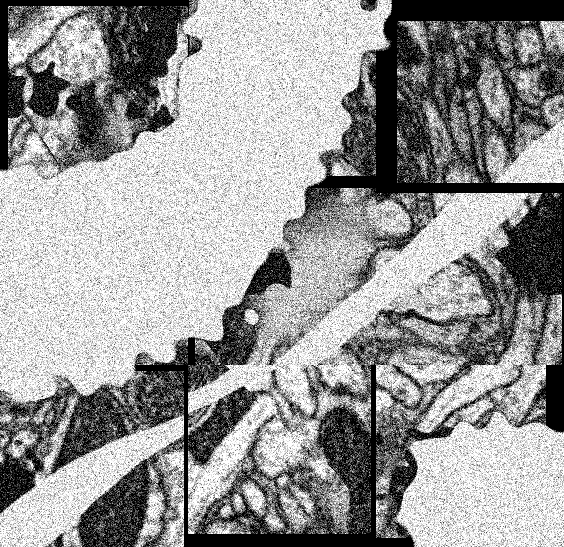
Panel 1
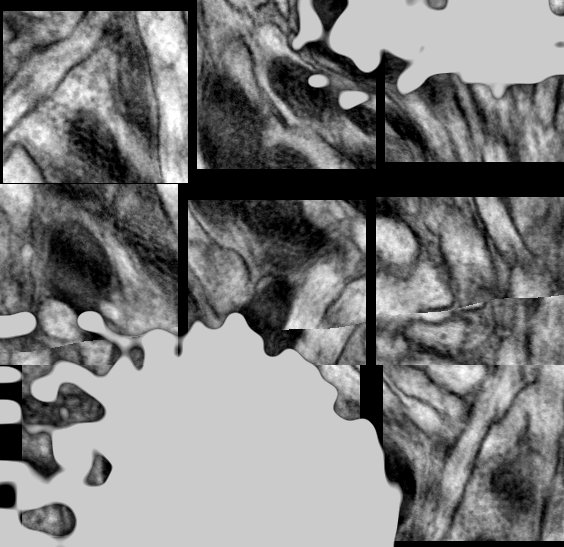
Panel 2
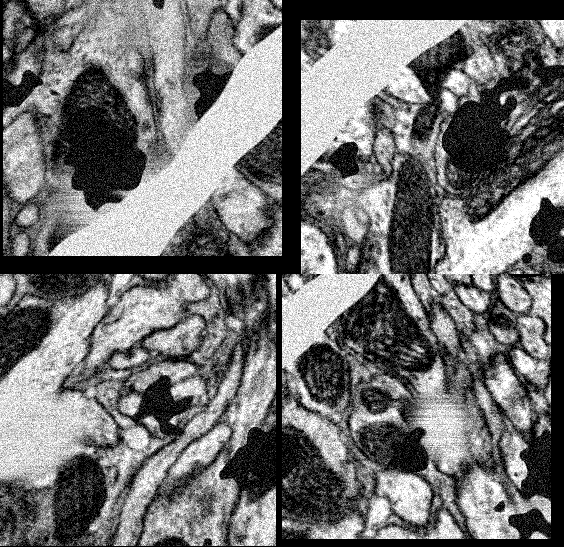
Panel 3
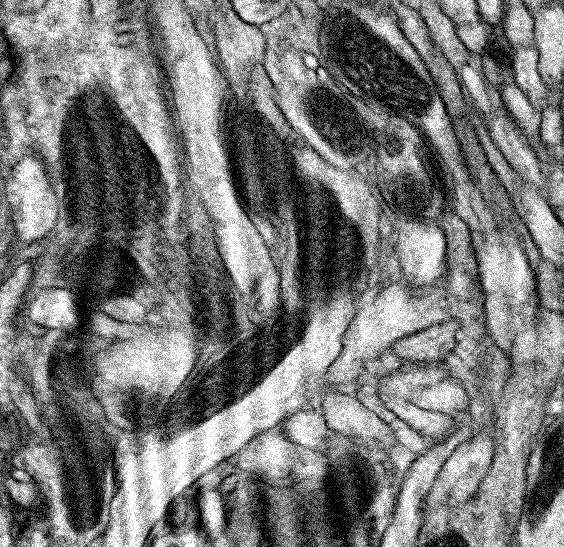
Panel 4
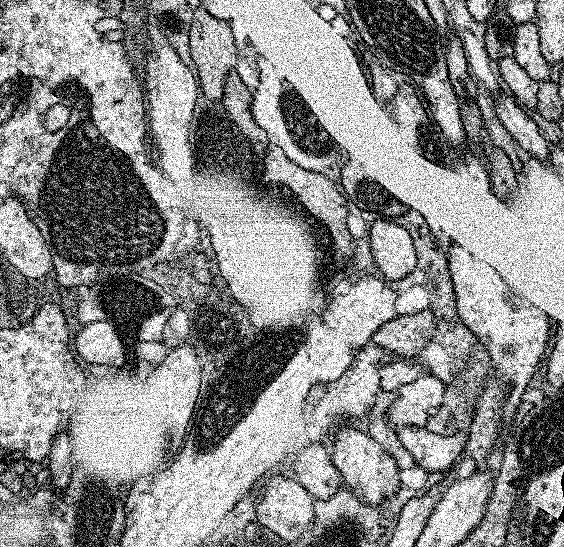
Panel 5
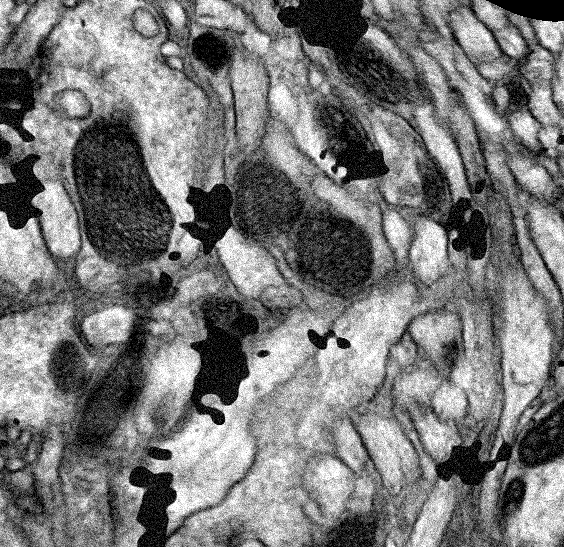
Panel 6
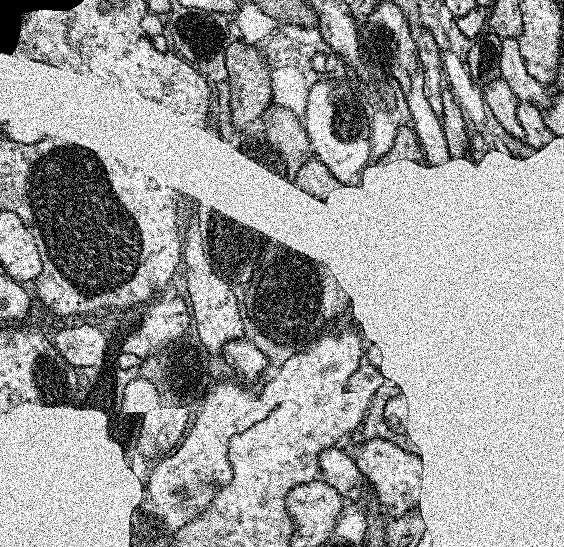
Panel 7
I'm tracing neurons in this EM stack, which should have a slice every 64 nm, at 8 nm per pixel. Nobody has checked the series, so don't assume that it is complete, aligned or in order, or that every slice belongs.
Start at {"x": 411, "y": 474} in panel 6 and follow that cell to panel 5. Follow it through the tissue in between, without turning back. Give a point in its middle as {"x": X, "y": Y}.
{"x": 373, "y": 477}

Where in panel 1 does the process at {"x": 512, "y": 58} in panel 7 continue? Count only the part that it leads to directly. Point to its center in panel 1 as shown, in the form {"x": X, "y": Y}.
{"x": 528, "y": 43}

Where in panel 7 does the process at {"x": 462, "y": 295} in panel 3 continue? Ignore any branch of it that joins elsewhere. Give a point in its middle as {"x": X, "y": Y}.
{"x": 471, "y": 26}

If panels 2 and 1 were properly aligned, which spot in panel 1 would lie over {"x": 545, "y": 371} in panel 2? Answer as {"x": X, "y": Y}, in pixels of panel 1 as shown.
{"x": 521, "y": 377}

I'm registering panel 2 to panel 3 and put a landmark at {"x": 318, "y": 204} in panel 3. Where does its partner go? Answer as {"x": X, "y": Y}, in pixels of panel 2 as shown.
{"x": 36, "y": 446}

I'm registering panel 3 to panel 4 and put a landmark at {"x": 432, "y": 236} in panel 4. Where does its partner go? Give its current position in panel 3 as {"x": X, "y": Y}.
{"x": 418, "y": 489}

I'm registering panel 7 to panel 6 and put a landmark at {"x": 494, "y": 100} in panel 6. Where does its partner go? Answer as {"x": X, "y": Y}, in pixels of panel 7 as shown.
{"x": 469, "y": 59}

